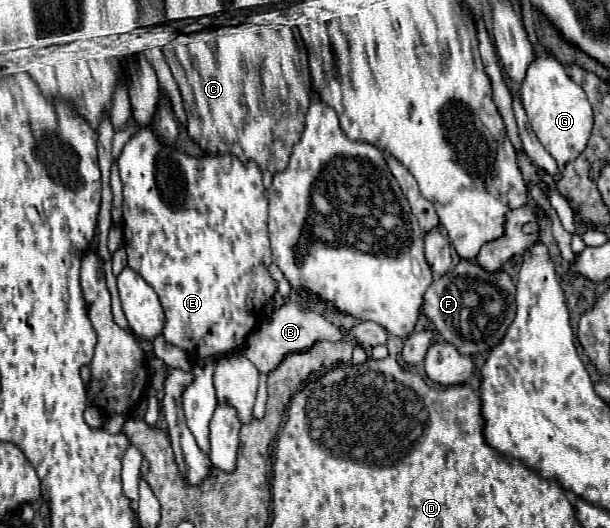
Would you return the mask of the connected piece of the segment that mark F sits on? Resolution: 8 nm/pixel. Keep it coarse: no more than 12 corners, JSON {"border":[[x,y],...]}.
{"border":[[462,259],[424,293],[436,341],[490,351],[516,317],[506,271]]}

